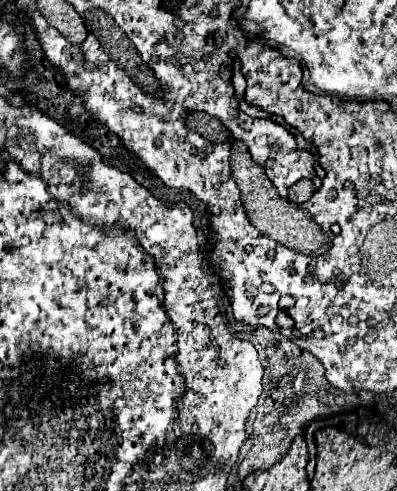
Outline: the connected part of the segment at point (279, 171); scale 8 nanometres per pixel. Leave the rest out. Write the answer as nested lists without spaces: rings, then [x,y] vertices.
[[[248,117],[248,125],[242,125],[242,131],[244,131],[242,141],[248,147],[252,161],[256,161],[266,171],[266,177],[272,181],[272,185],[278,189],[282,197],[286,197],[286,189],[294,185],[298,179],[314,177],[314,161],[318,161],[318,157],[314,157],[306,149],[300,149],[296,137],[286,127],[278,125],[272,119],[260,119],[258,123],[258,119]]]

